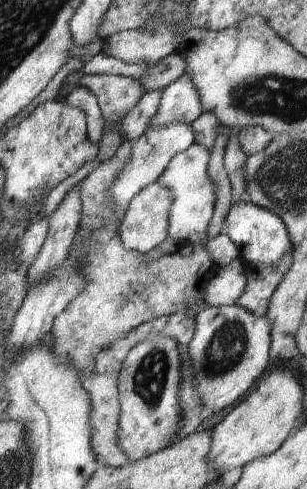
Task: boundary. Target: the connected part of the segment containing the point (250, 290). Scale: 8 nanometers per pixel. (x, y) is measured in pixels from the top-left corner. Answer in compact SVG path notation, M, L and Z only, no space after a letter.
M285 254L285 257L274 266L254 266L245 262L246 286L234 304L250 311L253 315L264 316L272 293L282 282L285 272L290 267L291 257L288 254Z

